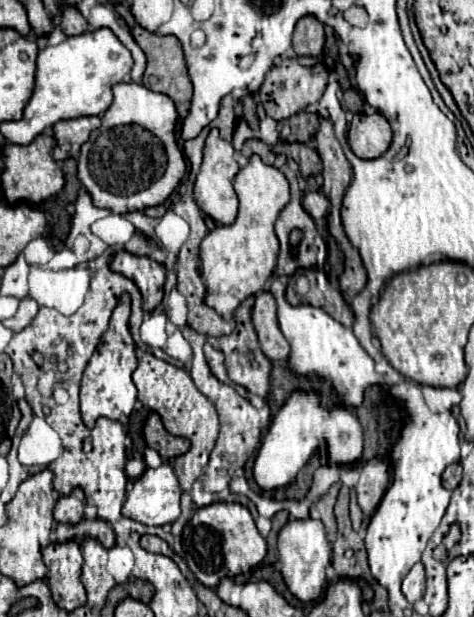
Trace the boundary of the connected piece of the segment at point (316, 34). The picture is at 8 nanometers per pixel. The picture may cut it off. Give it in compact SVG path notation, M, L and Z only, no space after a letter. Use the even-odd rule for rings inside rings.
M303 17L293 33L293 49L299 57L321 57L325 45L323 25L315 17Z

